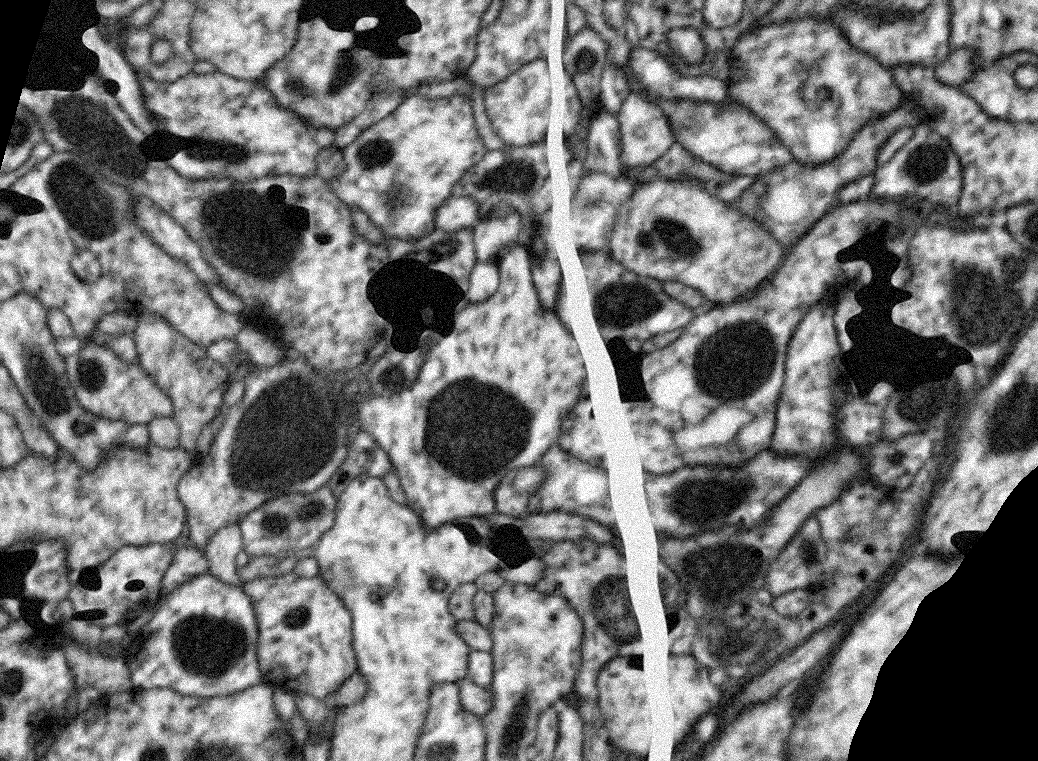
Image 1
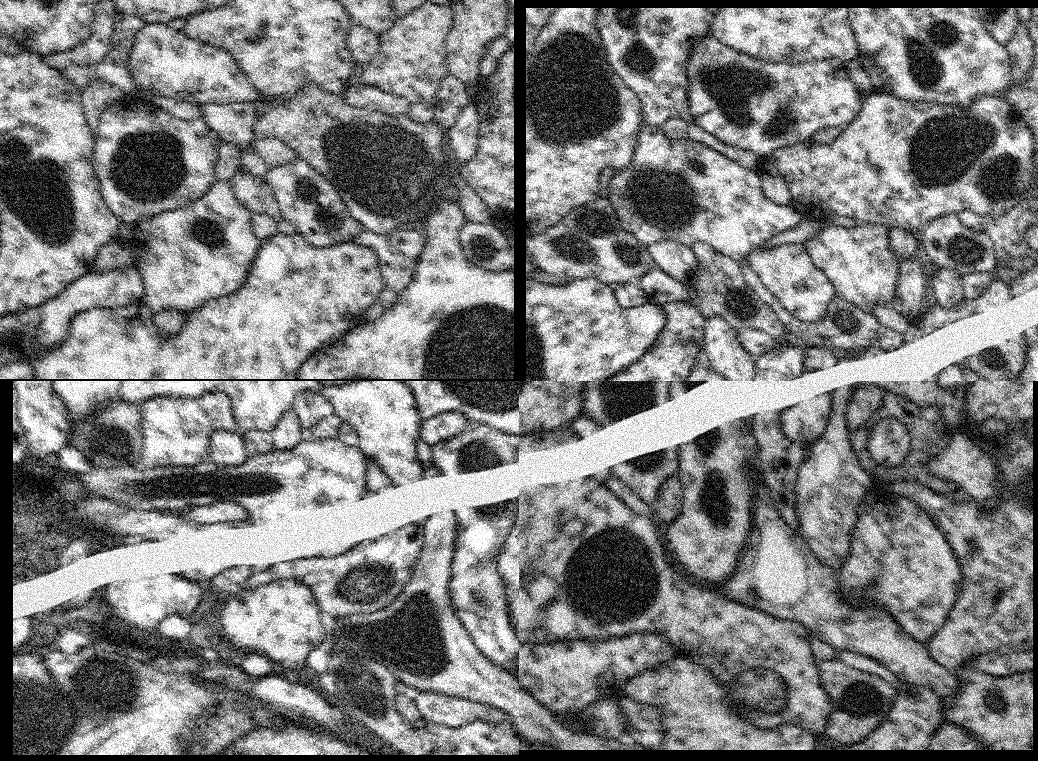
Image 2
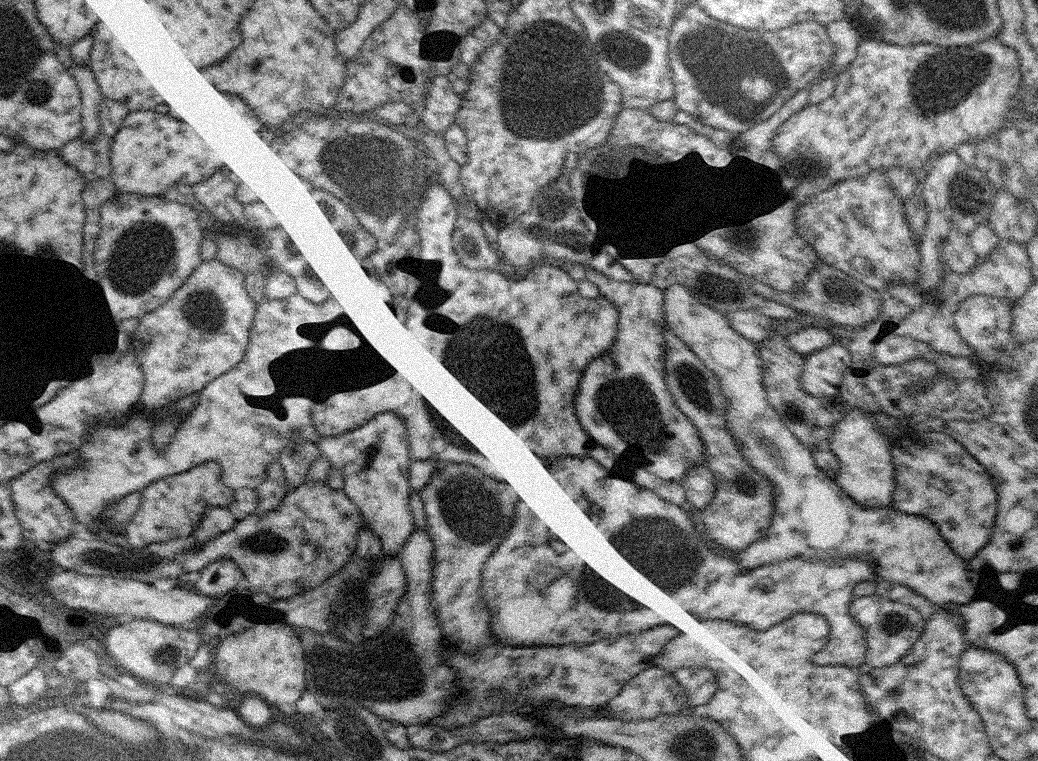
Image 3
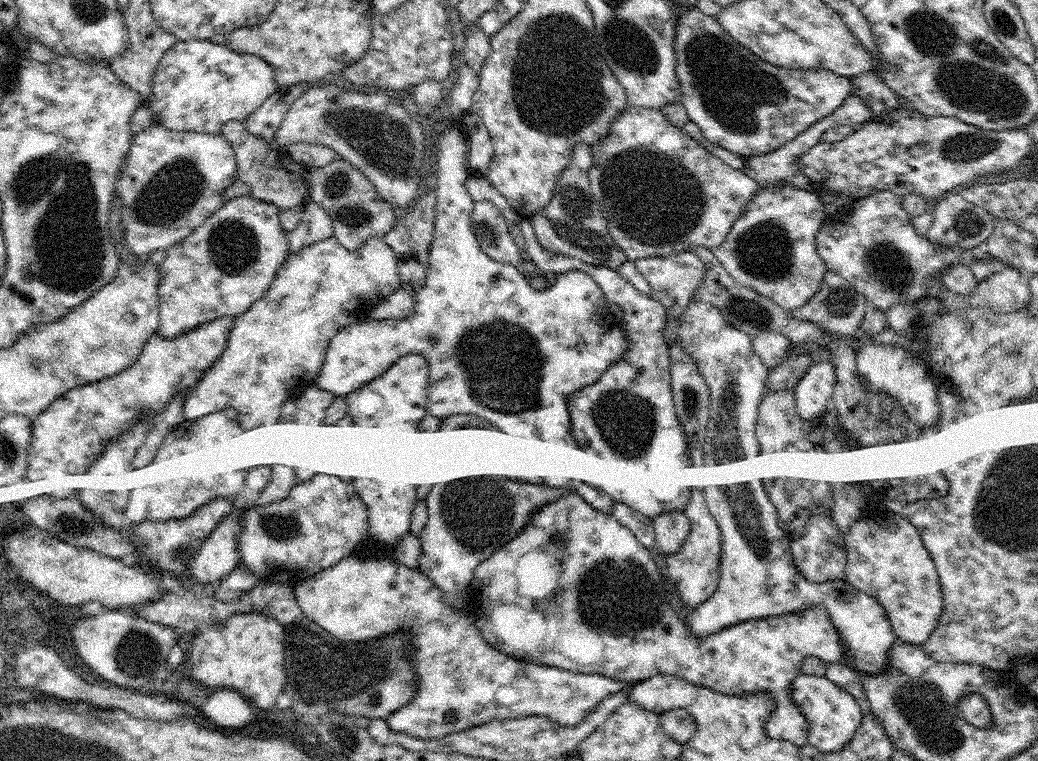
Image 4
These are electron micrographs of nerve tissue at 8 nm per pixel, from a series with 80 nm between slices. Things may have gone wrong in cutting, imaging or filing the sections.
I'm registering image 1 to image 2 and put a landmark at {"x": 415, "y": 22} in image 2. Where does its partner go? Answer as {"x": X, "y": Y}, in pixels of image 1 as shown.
{"x": 152, "y": 359}

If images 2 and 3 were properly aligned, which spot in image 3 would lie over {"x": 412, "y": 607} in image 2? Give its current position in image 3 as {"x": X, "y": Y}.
{"x": 391, "y": 633}

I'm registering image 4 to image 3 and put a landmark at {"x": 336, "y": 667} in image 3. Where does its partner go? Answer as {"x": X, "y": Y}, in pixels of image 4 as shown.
{"x": 322, "y": 657}

